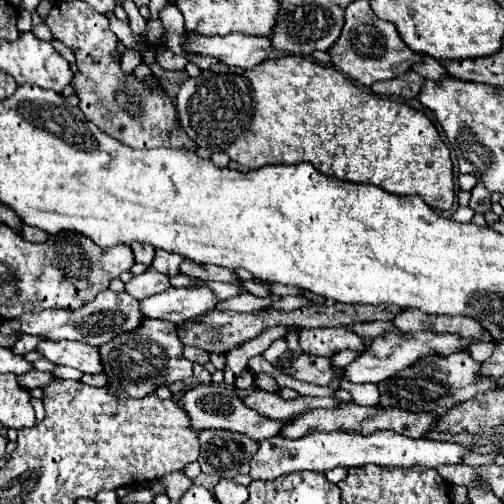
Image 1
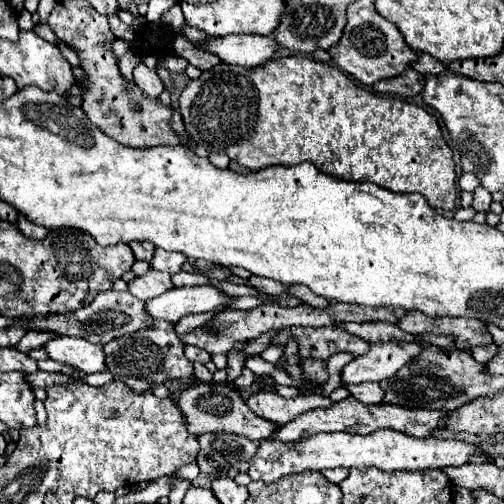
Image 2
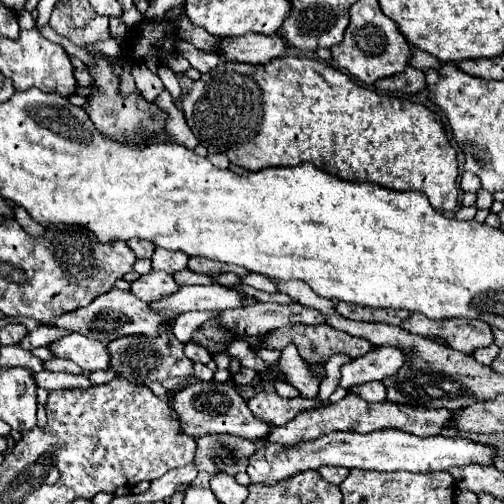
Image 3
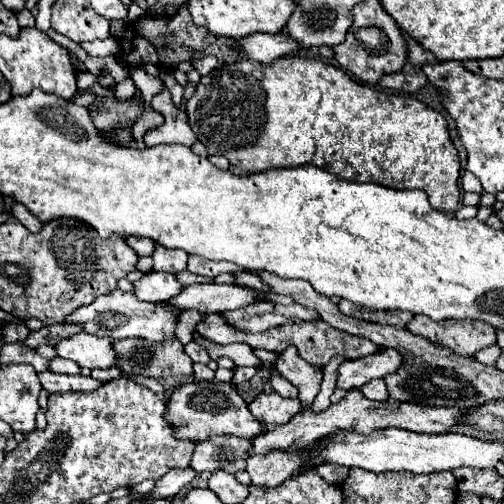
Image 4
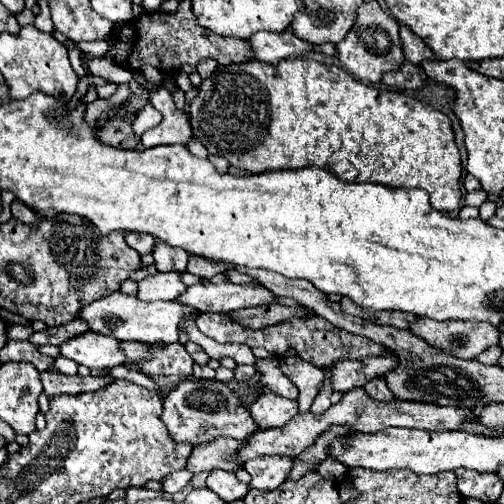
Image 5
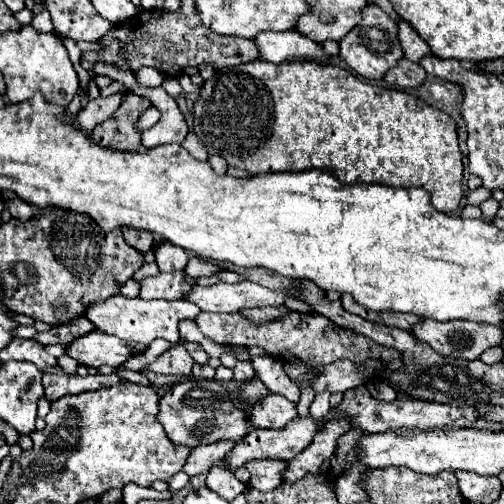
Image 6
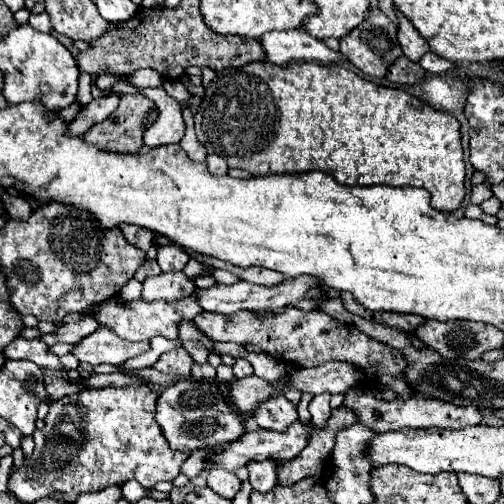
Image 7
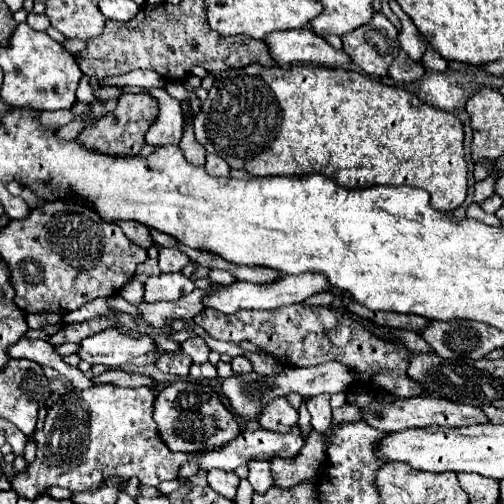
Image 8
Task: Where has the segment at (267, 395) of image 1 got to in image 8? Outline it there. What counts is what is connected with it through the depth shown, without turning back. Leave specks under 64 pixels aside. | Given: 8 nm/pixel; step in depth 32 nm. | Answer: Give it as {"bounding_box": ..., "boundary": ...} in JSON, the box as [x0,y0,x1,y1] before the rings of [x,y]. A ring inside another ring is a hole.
{"bounding_box":[258,398,298,434],"boundary":[[[278,398],[264,408],[258,418],[258,424],[266,430],[288,434],[298,424],[298,412],[290,406],[286,398]]]}

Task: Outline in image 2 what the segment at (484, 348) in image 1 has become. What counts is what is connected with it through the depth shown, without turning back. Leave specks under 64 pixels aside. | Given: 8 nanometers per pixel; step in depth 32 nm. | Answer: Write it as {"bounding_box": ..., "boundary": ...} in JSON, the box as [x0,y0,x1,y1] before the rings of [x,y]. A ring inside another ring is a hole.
{"bounding_box":[472,344,498,364],"boundary":[[[496,344],[472,348],[472,356],[474,356],[474,360],[478,360],[480,364],[488,364],[488,360],[492,360],[492,356],[496,356],[496,352],[498,352],[498,346],[496,346]]]}

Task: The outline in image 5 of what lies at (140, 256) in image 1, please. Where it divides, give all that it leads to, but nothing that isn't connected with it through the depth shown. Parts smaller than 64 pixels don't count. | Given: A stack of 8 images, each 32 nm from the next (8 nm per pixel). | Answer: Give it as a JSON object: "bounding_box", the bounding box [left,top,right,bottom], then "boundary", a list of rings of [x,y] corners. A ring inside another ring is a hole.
{"bounding_box":[124,232,154,254],"boundary":[[[124,232],[126,242],[140,254],[150,254],[154,248],[154,238],[148,234],[140,234],[140,232]]]}

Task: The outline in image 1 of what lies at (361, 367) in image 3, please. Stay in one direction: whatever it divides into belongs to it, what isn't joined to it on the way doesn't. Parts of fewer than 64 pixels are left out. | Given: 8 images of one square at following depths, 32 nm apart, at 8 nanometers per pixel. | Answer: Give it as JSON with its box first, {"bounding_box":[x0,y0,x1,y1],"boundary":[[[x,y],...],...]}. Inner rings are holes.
{"bounding_box":[344,332,472,384],"boundary":[[[416,332],[416,334],[404,334],[404,336],[398,336],[398,334],[388,334],[388,336],[380,336],[376,338],[374,342],[368,344],[368,350],[364,354],[360,354],[352,364],[348,364],[344,368],[344,380],[348,382],[372,382],[372,384],[378,384],[390,376],[394,376],[396,372],[404,370],[406,366],[414,364],[416,360],[420,360],[422,356],[426,354],[452,354],[452,352],[460,352],[460,350],[466,350],[468,346],[472,344],[472,340],[464,340],[456,334],[432,334],[432,332]]]}

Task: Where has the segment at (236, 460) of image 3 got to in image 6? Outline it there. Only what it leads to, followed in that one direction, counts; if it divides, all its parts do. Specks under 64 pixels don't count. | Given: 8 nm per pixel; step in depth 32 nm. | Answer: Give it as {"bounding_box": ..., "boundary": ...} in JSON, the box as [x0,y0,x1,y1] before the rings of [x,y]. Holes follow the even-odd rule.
{"bounding_box":[184,440,234,476],"boundary":[[[222,440],[218,444],[208,444],[208,446],[198,446],[190,452],[184,472],[188,476],[198,476],[202,472],[208,472],[212,466],[224,466],[224,454],[234,446],[230,440]]]}

